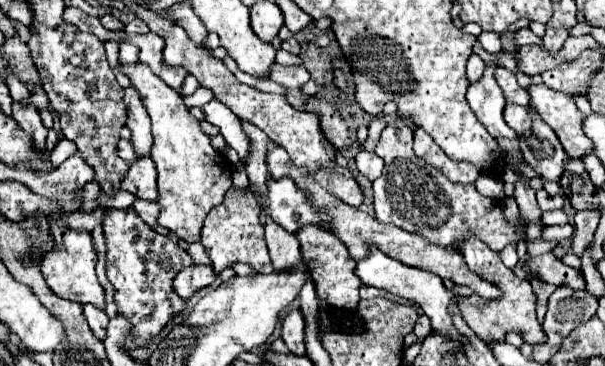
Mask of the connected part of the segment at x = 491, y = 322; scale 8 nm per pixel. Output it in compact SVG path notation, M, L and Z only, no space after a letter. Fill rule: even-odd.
M467 233L463 237L461 243L453 245L453 249L457 249L463 257L465 257L465 263L469 265L471 271L475 271L479 277L483 277L485 281L493 283L495 287L499 287L503 291L503 295L499 299L483 299L483 297L477 297L475 293L469 295L469 297L457 297L457 305L459 305L459 311L465 319L465 323L475 331L475 335L479 339L485 339L487 343L491 341L503 341L507 331L515 331L517 335L523 337L525 343L543 343L545 341L545 333L541 329L541 325L537 323L537 317L535 317L535 293L529 285L529 281L525 279L519 279L513 269L505 267L503 261L499 259L499 253L497 251L491 251L491 247L487 247L487 243L483 243L477 235L471 235Z

